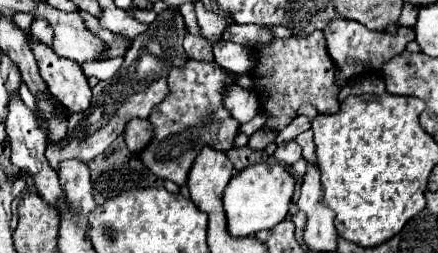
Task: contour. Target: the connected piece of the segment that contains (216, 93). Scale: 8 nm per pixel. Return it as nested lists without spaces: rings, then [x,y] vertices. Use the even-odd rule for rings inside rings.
[[[187,60],[185,66],[173,68],[167,86],[169,94],[161,104],[153,108],[153,130],[155,136],[149,146],[139,154],[139,160],[159,178],[171,180],[179,186],[187,182],[187,174],[201,150],[211,146],[215,150],[227,152],[233,148],[233,140],[239,134],[241,124],[223,106],[223,92],[235,84],[233,74],[227,74],[217,62]],[[173,94],[179,96],[173,96]],[[183,126],[183,134],[181,134]]]

